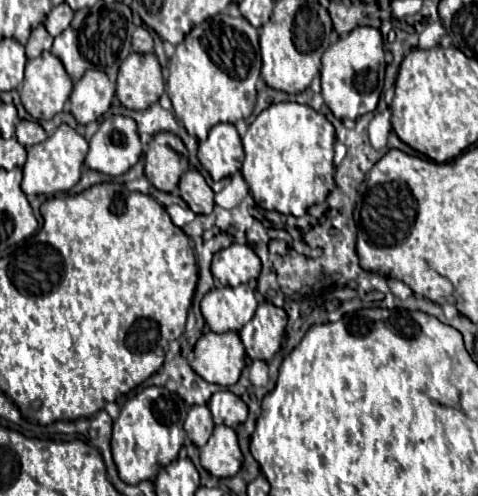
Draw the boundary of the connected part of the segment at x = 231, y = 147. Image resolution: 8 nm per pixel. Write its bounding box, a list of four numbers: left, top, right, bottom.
[199,123,245,181]

